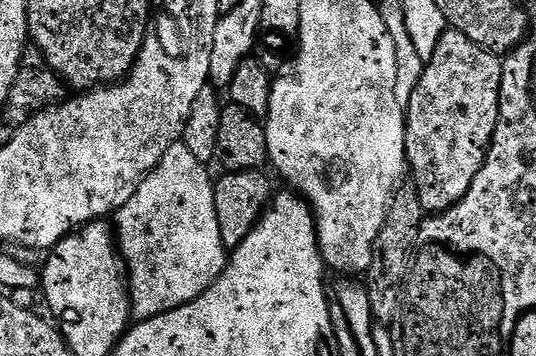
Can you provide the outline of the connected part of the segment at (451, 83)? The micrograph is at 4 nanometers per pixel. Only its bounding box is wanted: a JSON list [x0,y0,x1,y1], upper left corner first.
[404,30,502,214]

